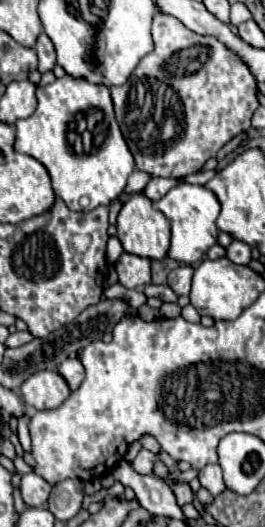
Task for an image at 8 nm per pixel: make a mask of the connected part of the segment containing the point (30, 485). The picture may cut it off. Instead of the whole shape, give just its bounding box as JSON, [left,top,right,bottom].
[20,472,52,506]

